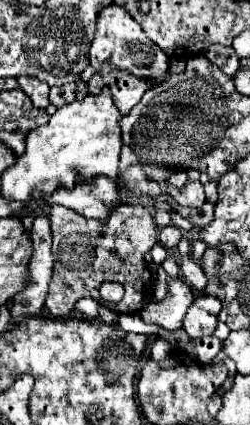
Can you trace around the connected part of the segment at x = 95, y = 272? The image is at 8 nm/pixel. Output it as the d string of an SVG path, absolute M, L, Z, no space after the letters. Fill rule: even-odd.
M53 205L49 209L49 221L51 221L51 231L53 231L53 257L55 257L55 267L53 267L53 279L49 283L49 295L45 301L45 307L51 311L55 317L65 317L73 311L75 301L79 297L89 295L91 291L97 293L97 287L103 281L119 281L125 287L125 297L119 303L111 303L109 307L117 313L139 313L143 309L143 303L151 297L151 271L145 263L145 253L153 249L157 243L157 225L151 217L151 211L141 205L119 205L113 209L111 217L101 221L101 219L87 219L73 209L65 209L61 205Z

